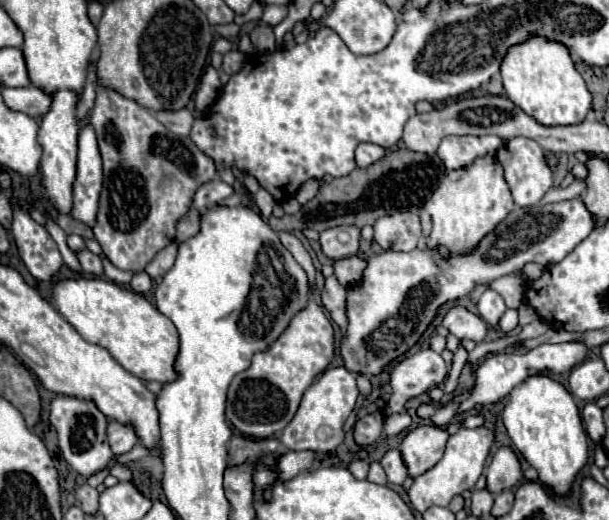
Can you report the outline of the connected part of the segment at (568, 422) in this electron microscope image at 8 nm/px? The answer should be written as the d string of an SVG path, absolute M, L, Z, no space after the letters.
M531 374L511 390L503 424L513 448L539 470L541 482L557 494L567 494L575 474L587 462L587 434L571 392L547 374Z

